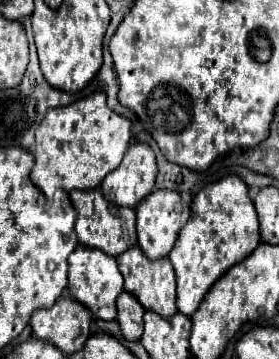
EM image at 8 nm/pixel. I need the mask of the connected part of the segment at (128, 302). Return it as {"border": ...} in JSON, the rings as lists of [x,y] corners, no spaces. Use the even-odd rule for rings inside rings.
{"border":[[[127,291],[119,295],[117,321],[121,325],[125,339],[137,341],[143,335],[143,313],[145,313],[145,309],[141,307],[141,303],[135,297],[131,297]]]}

